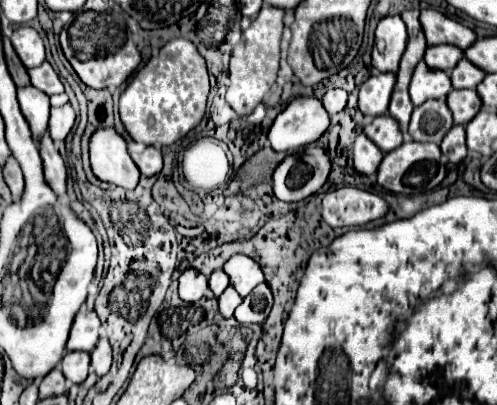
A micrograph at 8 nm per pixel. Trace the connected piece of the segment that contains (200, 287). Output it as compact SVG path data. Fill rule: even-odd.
M186 270L186 272L182 272L182 276L178 278L178 282L180 282L178 294L180 294L180 298L182 298L184 302L188 302L188 304L198 302L198 300L206 294L206 290L208 290L208 278L202 276L202 274L196 272L196 270Z

